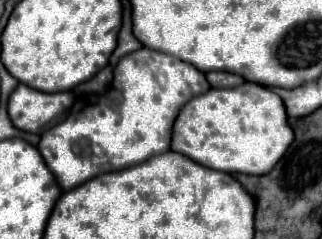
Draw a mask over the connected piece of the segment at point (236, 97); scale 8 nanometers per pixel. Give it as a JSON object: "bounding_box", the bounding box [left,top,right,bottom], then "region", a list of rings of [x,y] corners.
{"bounding_box":[172,82,294,174],"region":[[[244,82],[236,88],[212,88],[192,98],[174,122],[172,150],[186,154],[194,162],[228,174],[268,174],[294,142],[280,96],[260,84]]]}

